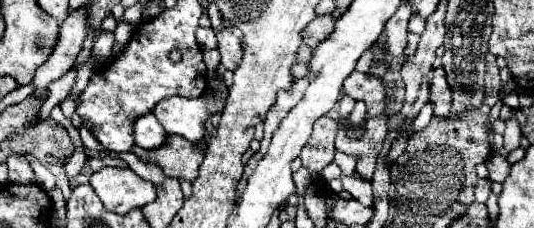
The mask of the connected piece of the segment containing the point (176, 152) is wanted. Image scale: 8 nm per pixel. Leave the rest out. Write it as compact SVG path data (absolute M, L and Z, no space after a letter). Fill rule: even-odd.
M169 135L169 145L165 145L165 149L141 149L135 145L131 151L141 161L161 167L167 177L187 181L193 181L197 177L197 169L203 161L203 153L179 135Z

